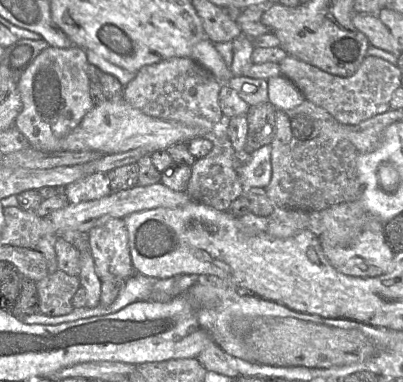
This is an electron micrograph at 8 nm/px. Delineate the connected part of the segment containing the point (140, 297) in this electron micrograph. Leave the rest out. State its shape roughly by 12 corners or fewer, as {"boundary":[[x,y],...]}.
{"boundary":[[134,272],[109,306],[85,306],[61,316],[37,313],[20,320],[58,325],[111,314],[131,303],[150,300],[157,279]]}

